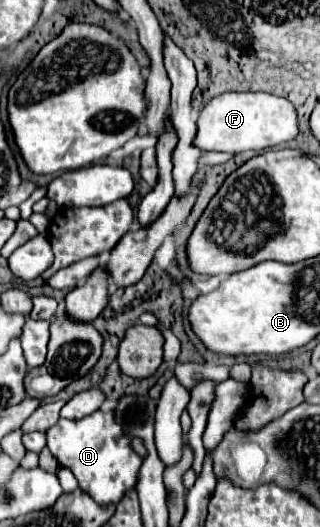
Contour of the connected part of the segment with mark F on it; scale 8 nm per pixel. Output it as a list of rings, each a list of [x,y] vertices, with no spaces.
[[[222,93],[208,101],[198,115],[194,147],[200,151],[260,151],[286,143],[298,135],[296,111],[290,101],[270,93]]]

